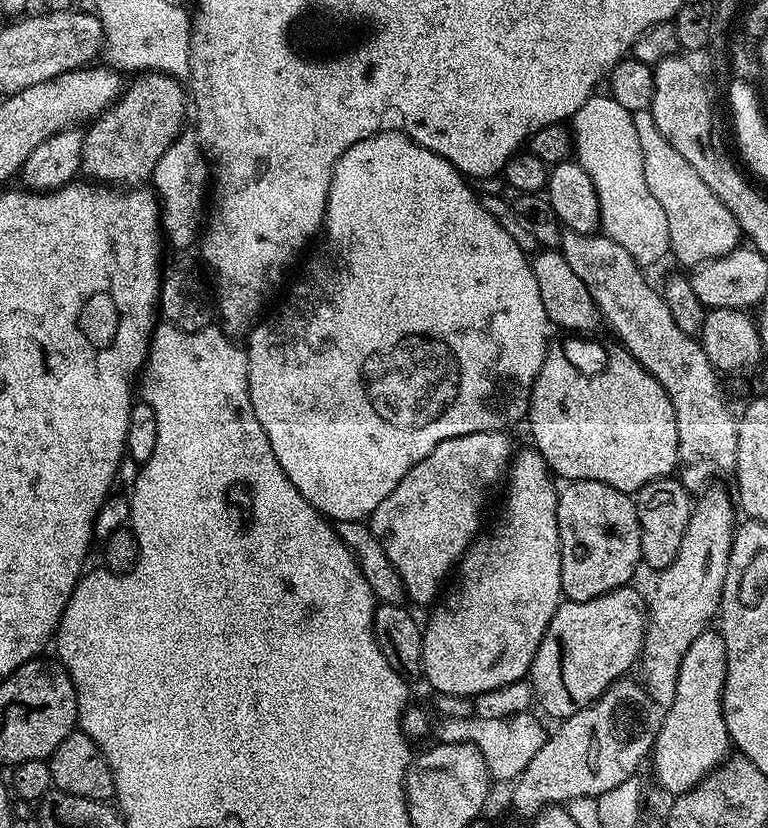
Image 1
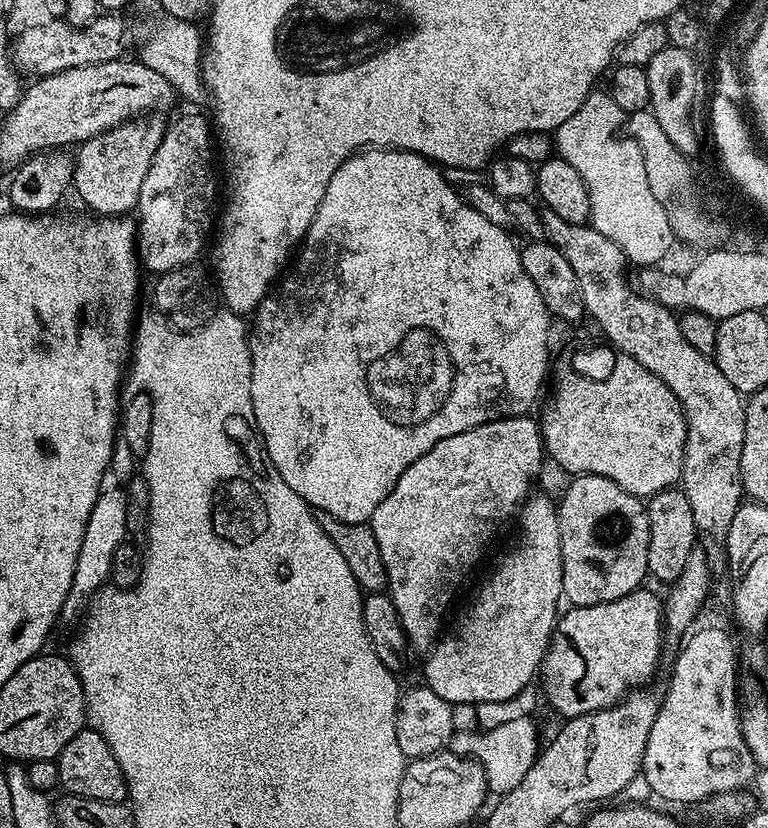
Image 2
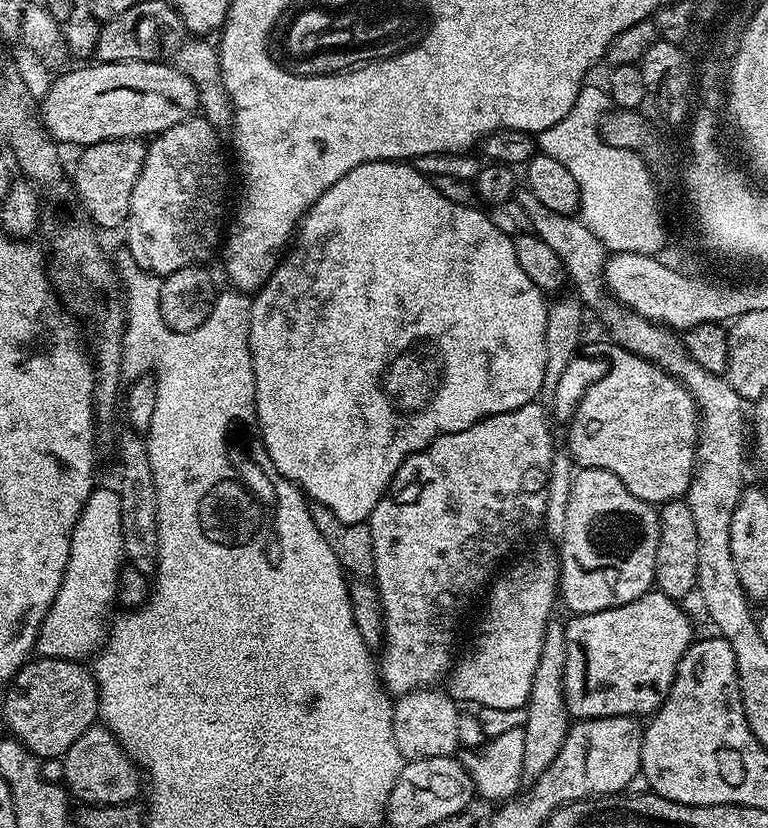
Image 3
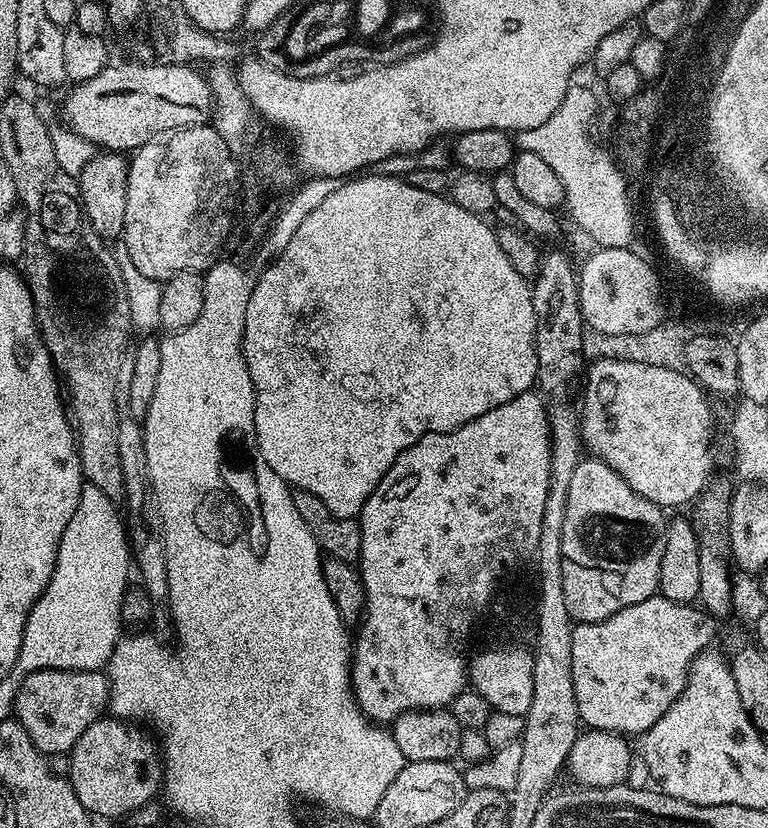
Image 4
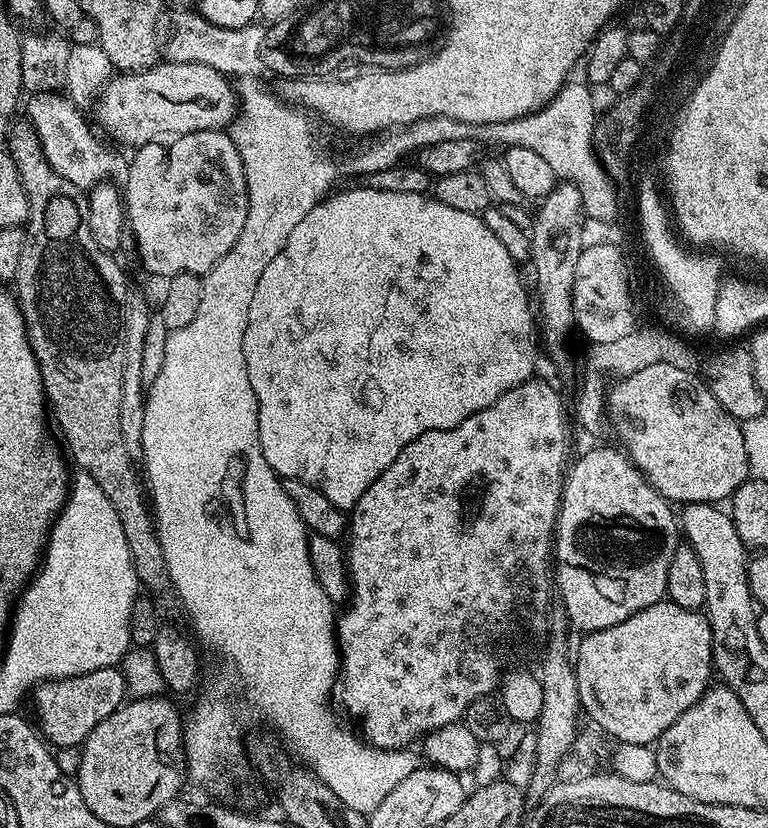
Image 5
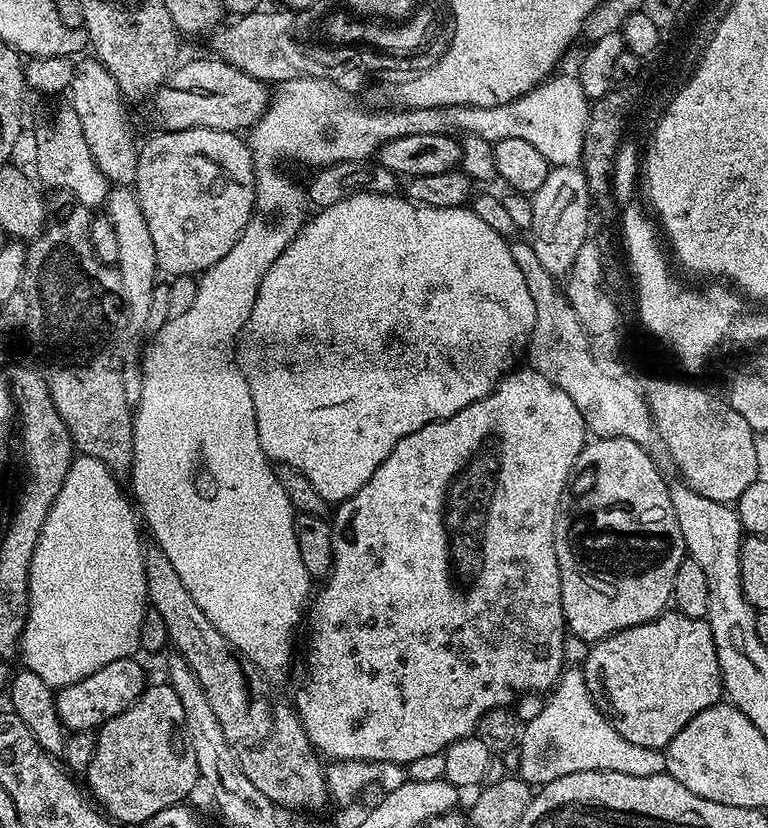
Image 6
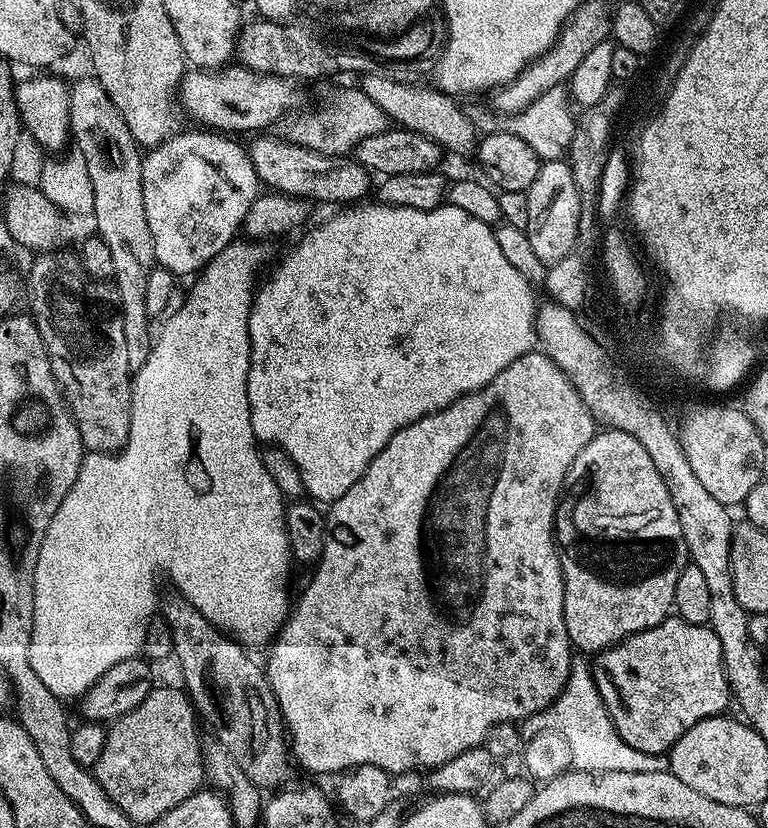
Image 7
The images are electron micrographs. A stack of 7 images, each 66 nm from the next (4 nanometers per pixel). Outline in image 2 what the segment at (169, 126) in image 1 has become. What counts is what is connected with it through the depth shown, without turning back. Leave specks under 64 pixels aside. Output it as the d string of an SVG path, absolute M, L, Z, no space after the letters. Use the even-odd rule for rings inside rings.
M148 114L129 120L127 124L119 124L84 141L75 149L71 183L74 192L76 190L81 202L92 214L100 218L120 218L136 208L142 182L146 182L146 170L150 170L154 153L158 146L162 146L166 127L166 120L162 117L160 114Z

